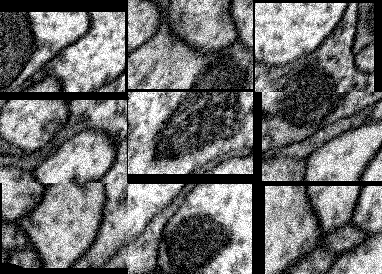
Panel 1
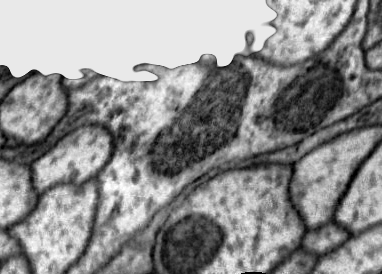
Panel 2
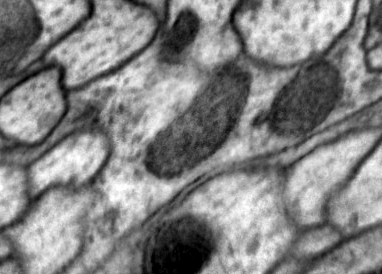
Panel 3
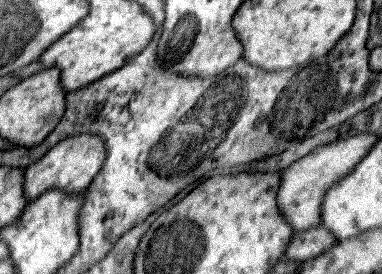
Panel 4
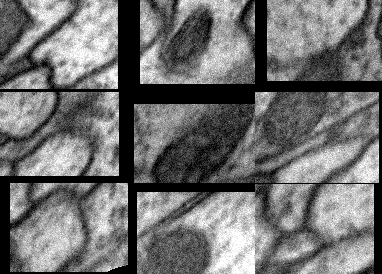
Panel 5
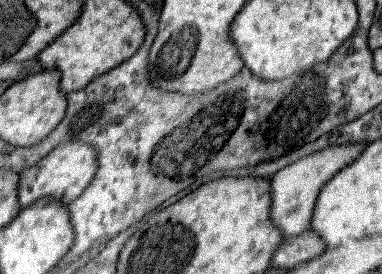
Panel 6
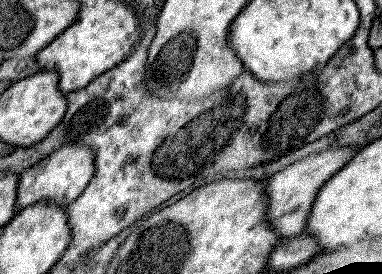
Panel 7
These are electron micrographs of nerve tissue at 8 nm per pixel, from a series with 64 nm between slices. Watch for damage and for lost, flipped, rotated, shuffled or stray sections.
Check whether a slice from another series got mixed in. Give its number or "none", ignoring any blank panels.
none

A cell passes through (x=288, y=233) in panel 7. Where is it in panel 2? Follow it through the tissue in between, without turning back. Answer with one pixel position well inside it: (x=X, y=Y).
(x=320, y=180)

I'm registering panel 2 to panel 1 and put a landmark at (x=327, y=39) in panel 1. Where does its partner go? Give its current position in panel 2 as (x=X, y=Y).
(x=335, y=36)

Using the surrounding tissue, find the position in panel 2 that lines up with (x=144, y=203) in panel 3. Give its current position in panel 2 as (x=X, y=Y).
(x=144, y=203)

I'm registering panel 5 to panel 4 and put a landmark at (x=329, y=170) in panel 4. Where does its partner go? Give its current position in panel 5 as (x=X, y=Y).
(x=325, y=170)

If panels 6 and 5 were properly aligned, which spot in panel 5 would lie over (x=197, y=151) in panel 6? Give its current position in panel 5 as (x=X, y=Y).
(x=203, y=163)

